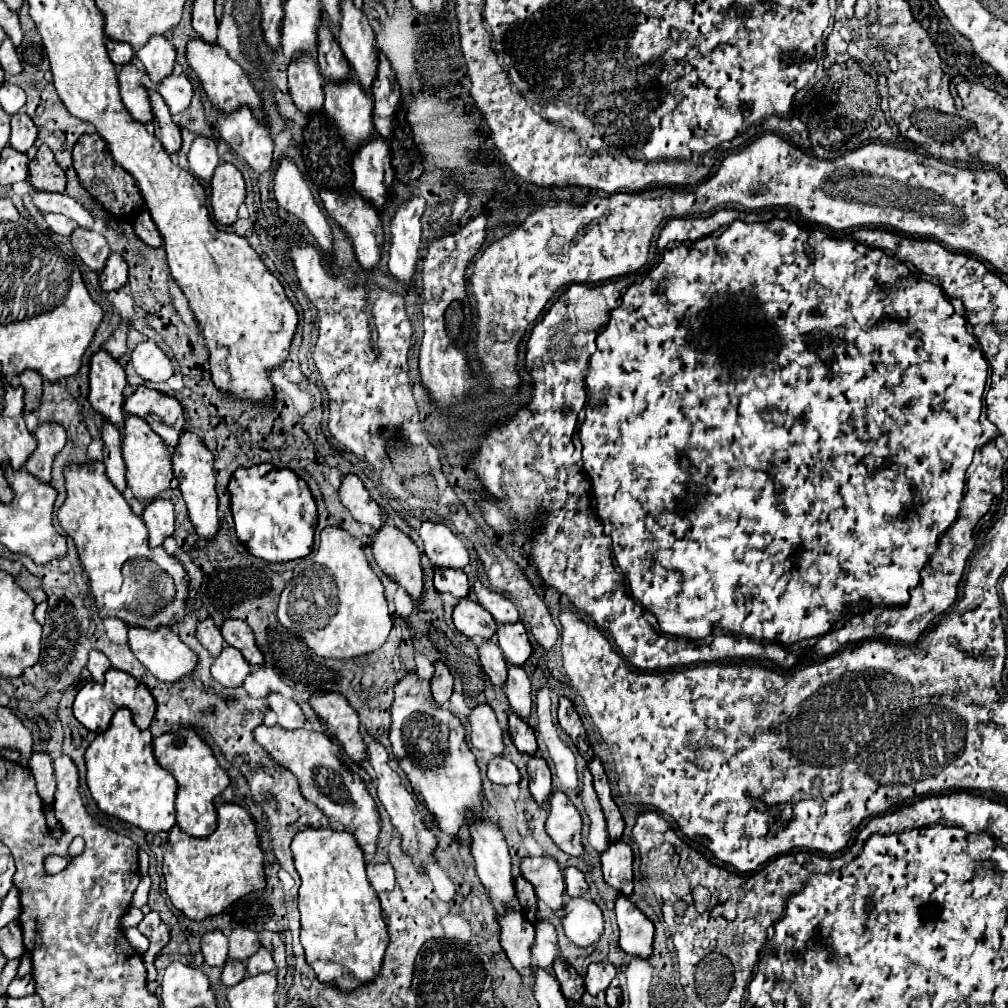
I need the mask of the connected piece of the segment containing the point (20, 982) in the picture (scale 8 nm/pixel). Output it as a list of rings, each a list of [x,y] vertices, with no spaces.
[[[30,974],[24,978],[12,980],[12,984],[8,986],[8,996],[20,998],[20,996],[28,996],[28,994],[34,994],[34,980]]]

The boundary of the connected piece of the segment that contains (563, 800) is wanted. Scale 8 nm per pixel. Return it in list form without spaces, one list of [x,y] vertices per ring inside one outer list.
[[[554,790],[550,796],[550,814],[546,822],[550,838],[570,856],[582,856],[582,818],[564,792]]]

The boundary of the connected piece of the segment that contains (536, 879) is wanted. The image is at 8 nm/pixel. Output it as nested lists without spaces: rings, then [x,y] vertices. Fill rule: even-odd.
[[[546,856],[522,858],[520,876],[526,878],[534,886],[538,900],[548,904],[552,910],[562,908],[564,878],[554,858],[546,858]]]

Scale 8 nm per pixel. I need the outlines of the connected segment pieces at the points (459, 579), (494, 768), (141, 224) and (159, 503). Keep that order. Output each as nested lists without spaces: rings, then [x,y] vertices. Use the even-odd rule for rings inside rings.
[[[436,568],[434,572],[434,588],[440,594],[452,594],[454,598],[462,600],[470,594],[468,578],[462,570],[450,570],[450,568]]]
[[[494,756],[488,764],[488,778],[494,784],[518,784],[520,772],[506,756]]]
[[[142,210],[142,212],[136,216],[132,228],[134,228],[134,234],[136,234],[142,242],[146,242],[148,246],[162,246],[160,232],[158,232],[156,224],[152,222],[152,218],[150,218],[150,214],[148,214],[146,210]]]
[[[156,498],[144,508],[142,520],[148,528],[148,544],[150,548],[156,548],[174,532],[174,504],[170,500]]]

